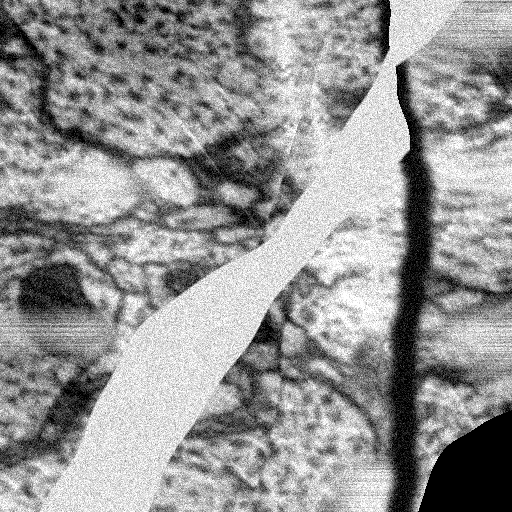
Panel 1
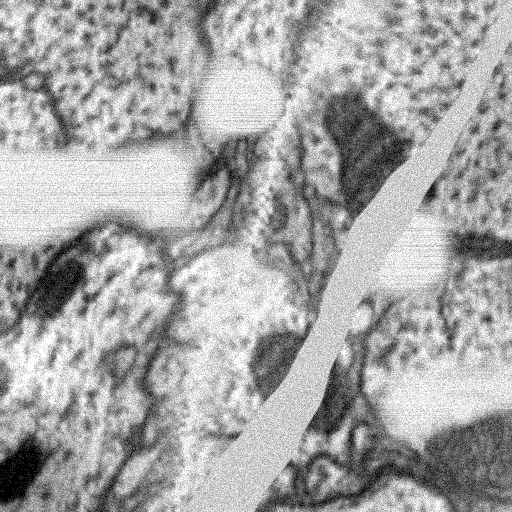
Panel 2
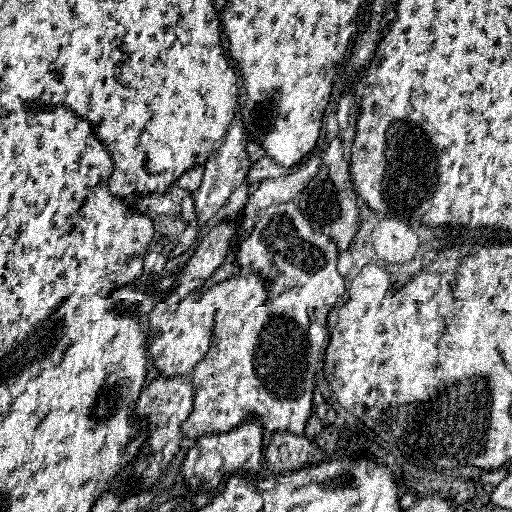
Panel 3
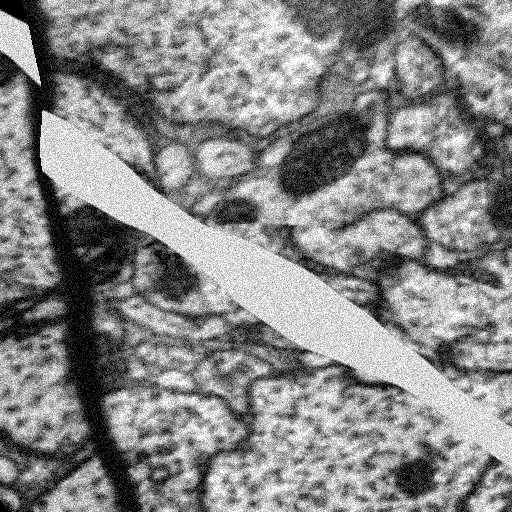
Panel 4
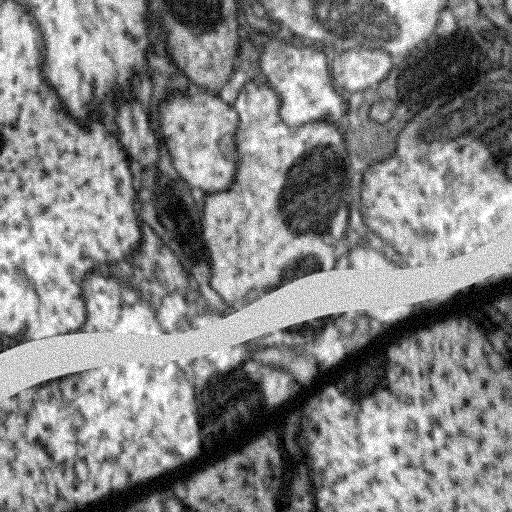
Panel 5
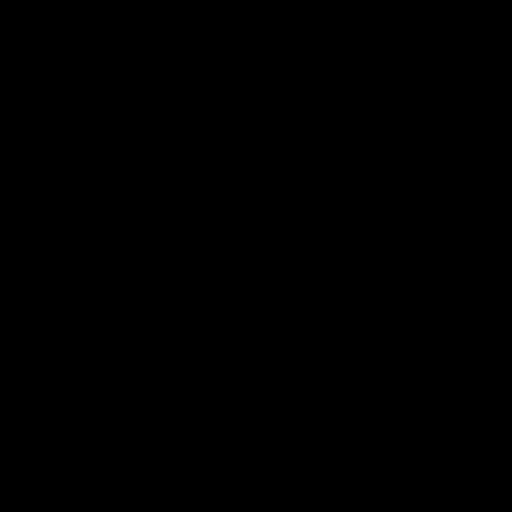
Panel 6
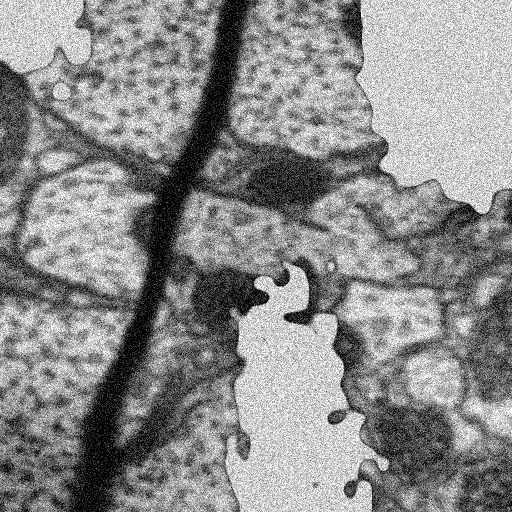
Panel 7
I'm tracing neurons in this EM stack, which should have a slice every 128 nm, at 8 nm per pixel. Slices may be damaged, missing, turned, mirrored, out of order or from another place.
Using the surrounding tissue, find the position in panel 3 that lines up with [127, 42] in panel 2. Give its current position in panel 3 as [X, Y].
[162, 65]

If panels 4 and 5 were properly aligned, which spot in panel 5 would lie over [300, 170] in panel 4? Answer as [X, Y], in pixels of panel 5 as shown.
[312, 200]

